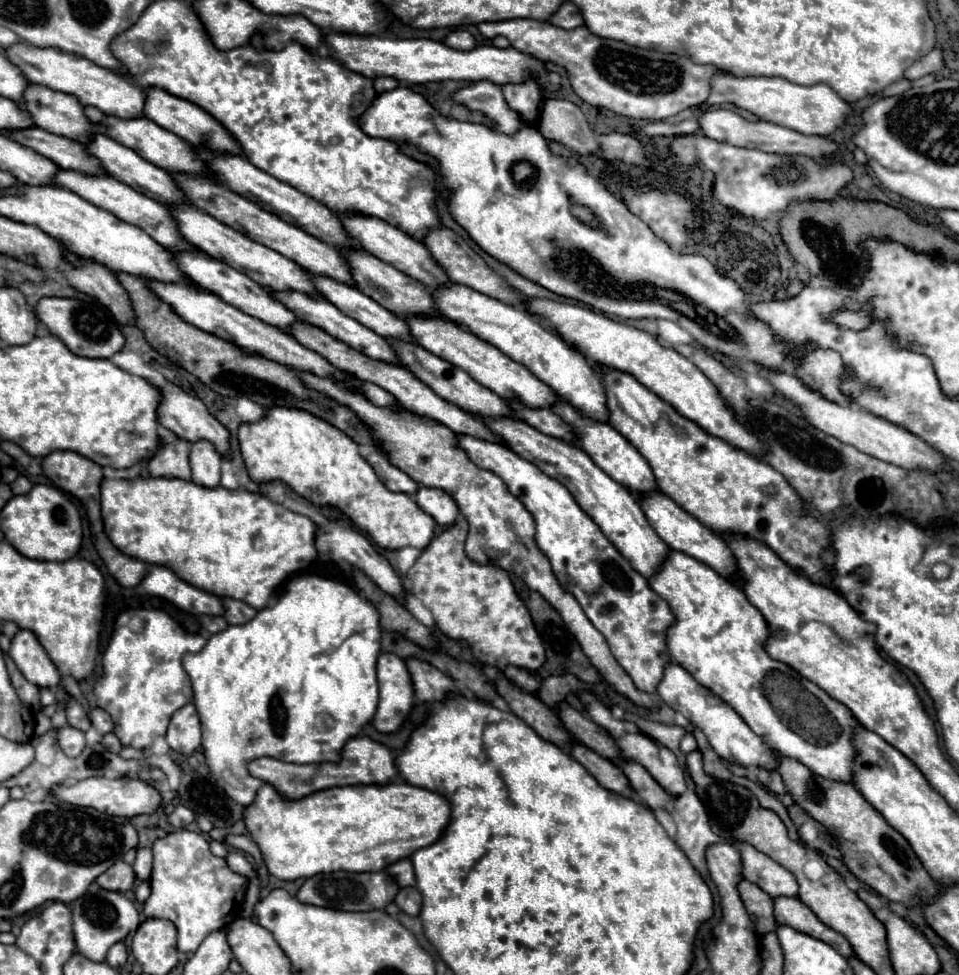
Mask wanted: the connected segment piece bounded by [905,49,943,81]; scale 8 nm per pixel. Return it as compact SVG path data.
M933 49L929 55L925 55L923 59L915 61L907 71L905 71L905 77L907 79L919 79L927 73L937 73L939 69L943 67L943 53L939 49Z

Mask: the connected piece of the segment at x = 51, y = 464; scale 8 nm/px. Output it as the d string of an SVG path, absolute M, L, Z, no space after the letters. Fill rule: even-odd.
M53 451L43 457L43 473L61 491L77 497L79 501L99 499L99 485L103 479L101 467L75 451Z

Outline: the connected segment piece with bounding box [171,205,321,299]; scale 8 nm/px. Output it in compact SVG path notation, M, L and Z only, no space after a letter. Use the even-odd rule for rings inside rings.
M179 205L179 207L171 207L171 215L177 219L179 229L183 233L183 237L193 243L199 251L207 253L209 257L223 261L227 265L231 265L233 269L245 273L247 277L251 277L255 283L259 283L261 287L269 289L269 291L305 291L305 295L313 295L315 299L321 297L321 293L315 289L313 277L303 271L297 263L293 263L291 259L285 259L281 253L251 241L249 237L241 235L239 231L223 225L221 221L213 219L211 215L191 207L191 205Z

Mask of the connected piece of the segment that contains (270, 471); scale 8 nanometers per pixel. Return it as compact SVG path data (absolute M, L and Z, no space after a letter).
M287 407L269 409L261 421L239 427L239 447L255 483L283 481L313 505L329 503L339 507L341 513L383 549L425 549L433 539L433 517L421 511L413 497L389 491L377 479L373 467L361 457L359 445L353 439L307 411Z

